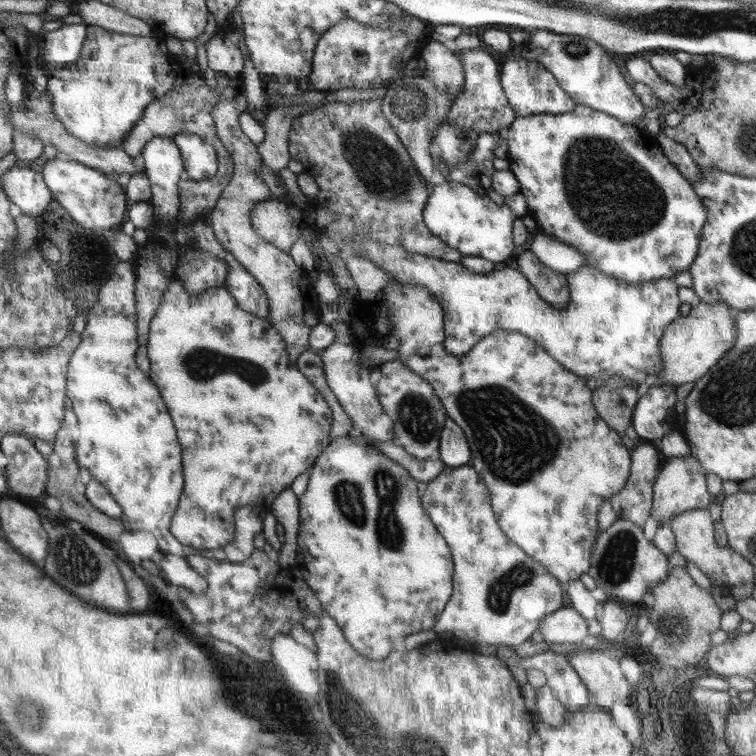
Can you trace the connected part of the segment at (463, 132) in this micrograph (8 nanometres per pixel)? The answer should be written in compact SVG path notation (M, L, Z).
M483 48L457 54L466 70L466 84L463 92L452 103L446 121L435 131L435 138L430 146L436 162L445 162L449 167L470 160L470 154L474 152L480 134L508 128L518 117L503 90L502 80L498 79L502 76L498 71L498 62L488 52L484 52Z

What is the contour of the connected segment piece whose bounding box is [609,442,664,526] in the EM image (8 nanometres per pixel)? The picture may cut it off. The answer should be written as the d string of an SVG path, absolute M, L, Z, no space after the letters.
M651 442L636 444L631 456L631 478L609 502L621 519L645 526L652 514L654 481L664 458Z

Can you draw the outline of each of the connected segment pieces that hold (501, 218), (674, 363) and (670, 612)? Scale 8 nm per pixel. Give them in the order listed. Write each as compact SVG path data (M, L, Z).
M446 181L429 188L430 194L423 210L423 218L431 233L455 247L463 257L484 258L497 266L502 265L514 252L512 222L514 214L508 205L499 206L488 195L480 195L471 187L458 182Z
M701 302L692 307L686 316L672 322L660 340L663 370L657 374L657 380L653 383L673 384L677 387L698 381L708 373L735 344L738 337L735 314L726 302Z
M674 567L667 580L654 585L651 592L654 606L646 614L658 632L648 647L650 652L656 656L678 658L686 664L698 664L713 647L710 634L720 628L722 610L718 608L719 604L714 602L710 591L701 588L682 567Z

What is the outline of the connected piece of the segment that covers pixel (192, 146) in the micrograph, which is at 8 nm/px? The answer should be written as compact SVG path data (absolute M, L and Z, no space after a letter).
M193 132L175 134L173 141L186 159L189 180L205 181L217 173L216 149Z

